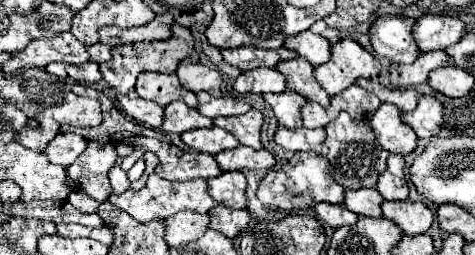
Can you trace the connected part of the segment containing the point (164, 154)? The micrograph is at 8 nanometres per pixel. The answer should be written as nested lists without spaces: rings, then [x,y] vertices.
[[[139,137],[135,143],[139,149],[137,153],[153,151],[159,157],[159,165],[155,169],[157,175],[169,181],[189,181],[189,179],[211,179],[221,173],[217,161],[209,153],[197,153],[197,151],[179,151],[177,147],[159,141],[159,139],[145,139]]]

